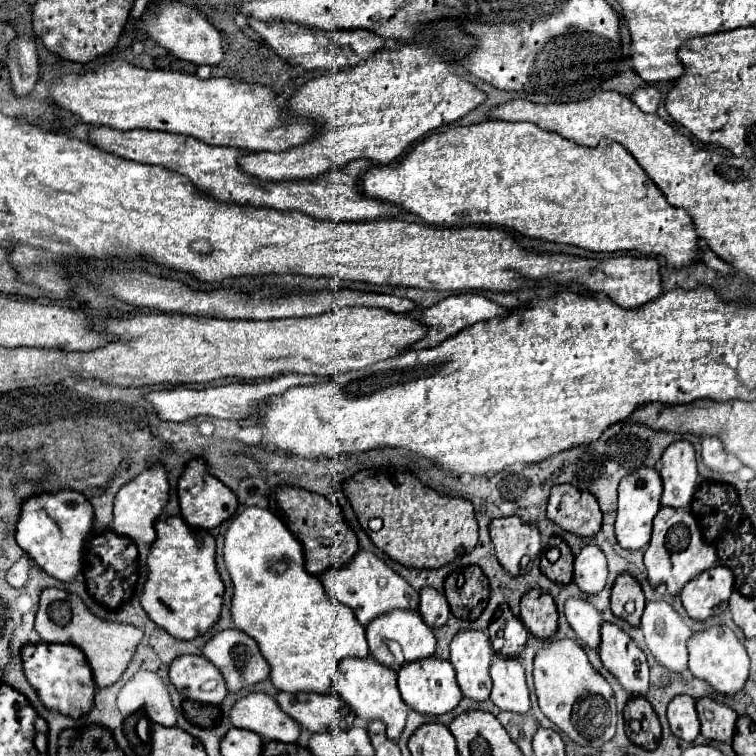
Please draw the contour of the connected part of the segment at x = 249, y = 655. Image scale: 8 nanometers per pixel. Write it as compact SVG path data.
M224 629L224 631L214 633L202 651L204 651L204 657L208 661L212 661L220 669L220 673L224 675L228 691L238 691L242 687L254 685L258 681L268 679L268 675L270 675L268 661L262 657L256 641L252 641L252 637L248 637L240 629Z

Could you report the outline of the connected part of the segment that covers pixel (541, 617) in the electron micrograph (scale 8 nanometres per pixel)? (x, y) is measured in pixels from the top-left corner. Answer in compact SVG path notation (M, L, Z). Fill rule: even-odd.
M530 589L520 601L520 619L536 637L550 637L558 627L554 599L544 589Z

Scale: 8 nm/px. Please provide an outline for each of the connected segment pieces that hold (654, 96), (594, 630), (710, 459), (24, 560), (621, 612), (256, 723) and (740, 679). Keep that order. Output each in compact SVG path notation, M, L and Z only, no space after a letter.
M646 85L646 87L638 87L630 93L632 101L636 101L636 105L644 111L644 113L656 113L662 95L658 93L658 89L654 85Z
M570 597L566 601L564 611L566 611L566 619L568 619L570 627L576 631L576 635L582 641L586 641L586 645L590 649L598 649L598 645L600 645L602 617L594 609L594 605L588 603L582 597Z
M718 437L702 439L702 459L710 469L714 469L718 473L734 473L742 467L742 463L724 449L724 445Z
M24 555L24 557L20 557L20 559L8 569L6 581L8 581L12 587L20 589L20 587L26 583L26 579L28 579L28 571L30 571L30 559L28 559L28 555Z
M620 573L612 587L612 611L616 617L638 625L644 611L644 593L640 583L630 573Z
M250 693L240 697L232 707L230 719L234 727L254 731L264 741L296 743L300 735L300 725L278 707L274 697L266 693Z
M714 625L706 631L698 631L690 637L686 645L690 653L690 671L694 673L694 677L708 681L714 687L714 691L722 695L734 695L744 687L748 679L750 659L744 645L738 641L738 637L728 625Z

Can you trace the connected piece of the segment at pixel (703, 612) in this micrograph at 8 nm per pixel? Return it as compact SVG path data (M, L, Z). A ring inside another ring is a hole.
M712 565L698 577L688 581L680 599L688 615L696 621L706 621L712 615L722 613L728 607L730 593L734 589L734 575L726 565Z

